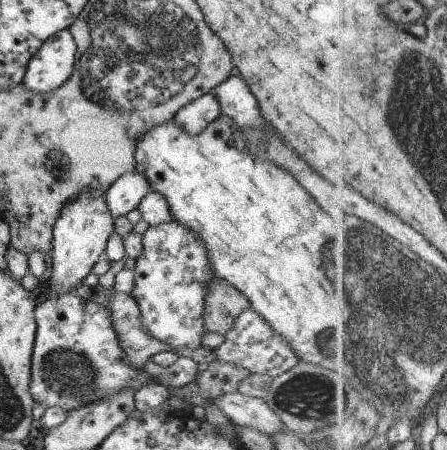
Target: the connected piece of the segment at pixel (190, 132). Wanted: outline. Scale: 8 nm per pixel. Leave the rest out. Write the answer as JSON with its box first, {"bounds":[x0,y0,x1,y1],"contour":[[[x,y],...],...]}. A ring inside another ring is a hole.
{"bounds":[171,93,219,136],"contour":[[[209,93],[178,109],[171,121],[187,136],[196,136],[208,123],[219,119],[219,115],[217,100],[212,93]]]}

